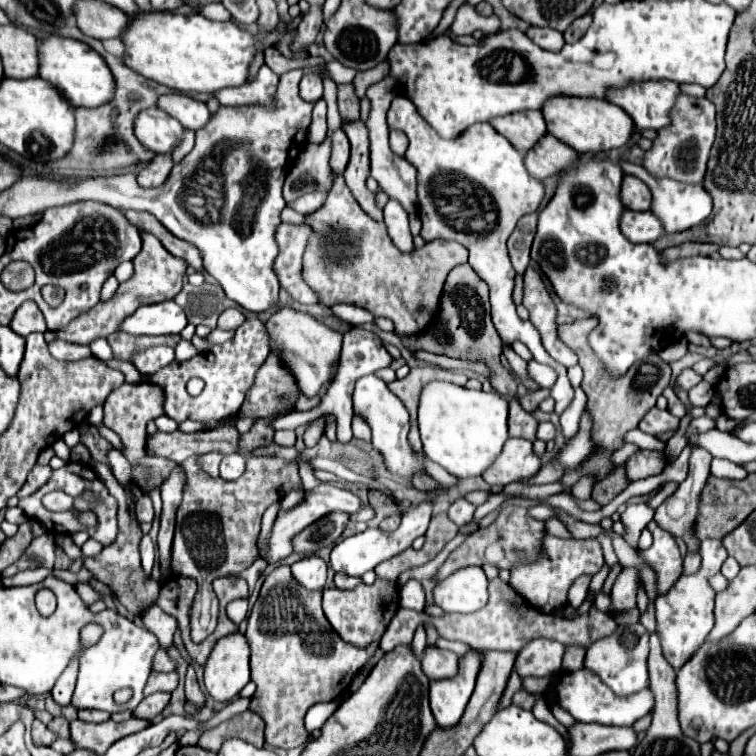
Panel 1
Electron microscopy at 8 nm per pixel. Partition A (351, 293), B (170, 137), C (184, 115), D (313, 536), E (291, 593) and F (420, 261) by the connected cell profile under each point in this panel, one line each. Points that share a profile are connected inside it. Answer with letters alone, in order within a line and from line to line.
A F
B
C
D
E

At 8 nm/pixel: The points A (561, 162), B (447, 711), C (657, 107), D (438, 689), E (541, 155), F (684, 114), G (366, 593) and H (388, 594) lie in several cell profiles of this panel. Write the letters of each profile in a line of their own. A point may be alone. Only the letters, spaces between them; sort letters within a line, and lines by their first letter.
A E
B D
C
F
G H

